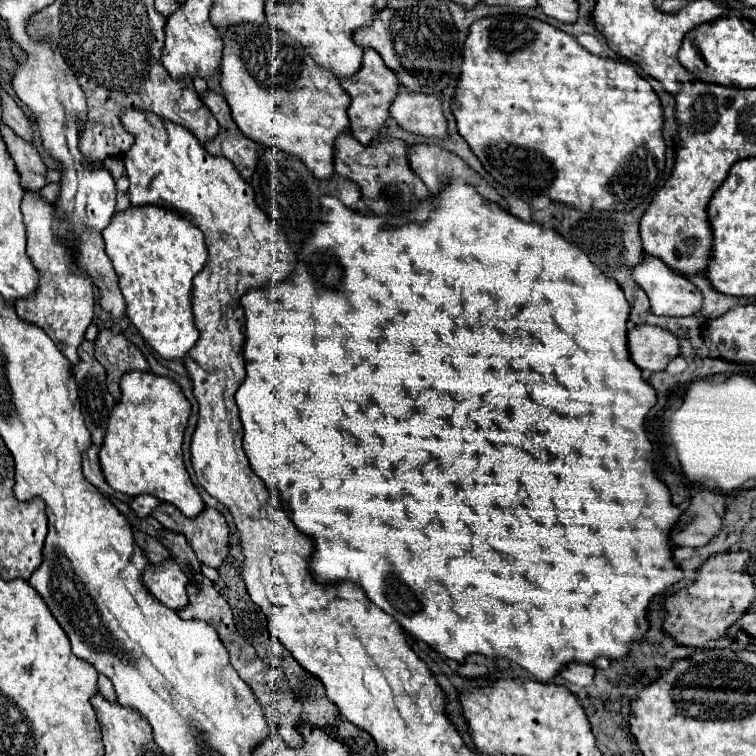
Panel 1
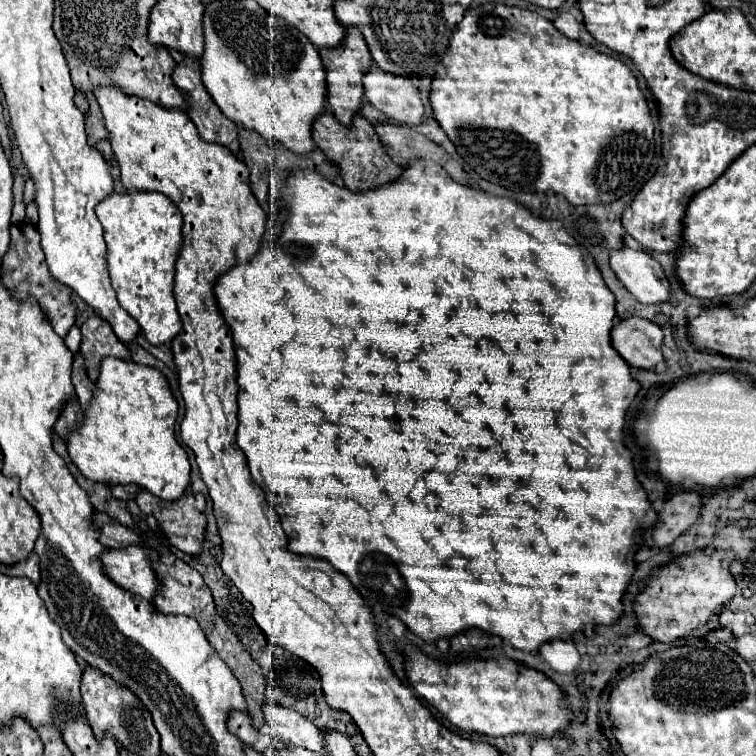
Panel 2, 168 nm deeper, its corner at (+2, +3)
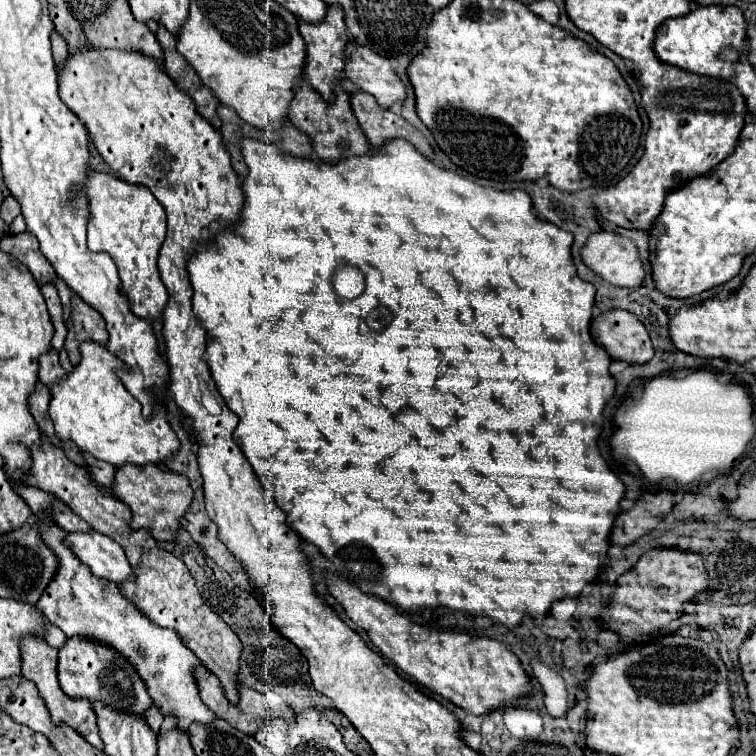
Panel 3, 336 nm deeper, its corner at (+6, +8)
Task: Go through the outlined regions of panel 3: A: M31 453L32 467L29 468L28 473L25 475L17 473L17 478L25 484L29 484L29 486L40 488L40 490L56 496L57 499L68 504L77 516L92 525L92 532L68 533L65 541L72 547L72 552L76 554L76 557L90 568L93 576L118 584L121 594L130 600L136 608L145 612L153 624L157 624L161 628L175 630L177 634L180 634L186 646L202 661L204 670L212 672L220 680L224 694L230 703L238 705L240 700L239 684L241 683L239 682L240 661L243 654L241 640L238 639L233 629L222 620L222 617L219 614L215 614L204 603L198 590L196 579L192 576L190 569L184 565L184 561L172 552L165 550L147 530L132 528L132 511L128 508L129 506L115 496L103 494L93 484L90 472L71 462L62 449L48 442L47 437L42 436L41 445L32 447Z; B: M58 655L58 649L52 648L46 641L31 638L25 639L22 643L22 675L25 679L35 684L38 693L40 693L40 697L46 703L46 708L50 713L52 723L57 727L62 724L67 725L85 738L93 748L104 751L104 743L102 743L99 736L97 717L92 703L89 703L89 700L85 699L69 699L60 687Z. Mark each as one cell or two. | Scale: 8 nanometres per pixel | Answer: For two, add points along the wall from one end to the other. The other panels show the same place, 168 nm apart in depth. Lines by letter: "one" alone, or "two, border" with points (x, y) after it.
A: two, border (93, 531), (111, 537), (125, 553), (132, 573), (128, 579), (118, 584)
B: one

